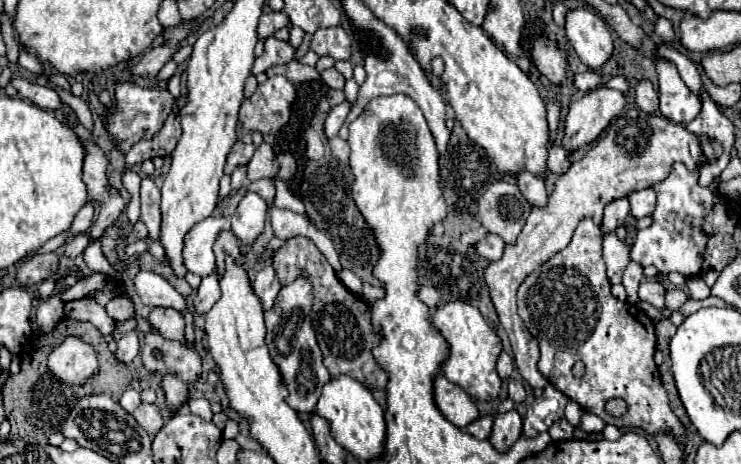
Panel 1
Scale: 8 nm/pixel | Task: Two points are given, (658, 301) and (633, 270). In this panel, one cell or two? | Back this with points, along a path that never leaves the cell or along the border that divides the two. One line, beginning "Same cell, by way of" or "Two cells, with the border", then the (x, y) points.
Two cells, with the border (639, 301), (640, 298), (638, 297), (638, 289), (640, 288), (641, 281), (645, 278)

